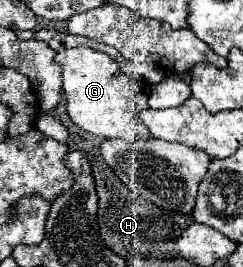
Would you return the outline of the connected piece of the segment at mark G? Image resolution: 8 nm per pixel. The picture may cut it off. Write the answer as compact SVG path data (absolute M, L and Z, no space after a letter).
M73 47L59 51L55 55L55 61L63 69L67 113L75 125L103 139L151 139L147 125L139 117L139 113L147 109L149 95L137 81L121 73L109 55L89 47Z

